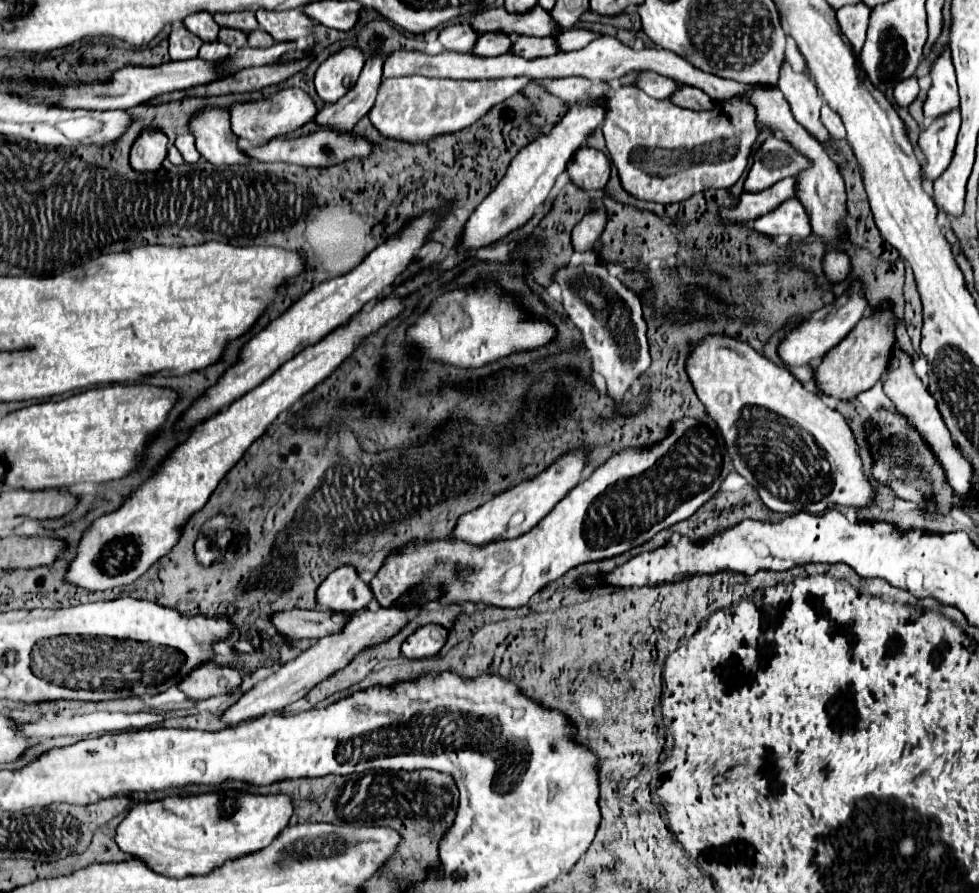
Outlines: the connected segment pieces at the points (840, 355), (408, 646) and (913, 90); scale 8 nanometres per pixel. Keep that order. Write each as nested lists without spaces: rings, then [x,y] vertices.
[[[876,310],[872,316],[862,318],[838,346],[824,354],[824,358],[814,366],[814,382],[822,394],[838,400],[854,400],[882,378],[884,366],[888,366],[888,348],[896,342],[894,330],[888,326],[890,318],[890,310]]]
[[[426,624],[410,634],[402,644],[402,654],[406,658],[430,658],[436,656],[446,644],[448,630],[440,624]]]
[[[908,78],[904,82],[900,82],[900,86],[894,88],[894,98],[896,98],[896,104],[900,108],[908,108],[916,96],[918,96],[918,80],[916,78]]]

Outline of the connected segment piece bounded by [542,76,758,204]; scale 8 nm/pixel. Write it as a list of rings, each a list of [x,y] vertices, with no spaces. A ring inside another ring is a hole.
[[[552,78],[542,80],[546,90],[568,104],[574,102],[594,102],[598,96],[606,98],[608,114],[604,120],[604,138],[614,166],[618,168],[618,176],[626,192],[630,192],[638,200],[650,200],[660,204],[682,202],[692,194],[698,194],[708,188],[730,188],[744,172],[750,156],[750,148],[758,136],[756,114],[748,102],[734,98],[732,102],[716,102],[716,110],[710,112],[694,112],[684,110],[670,100],[654,100],[644,94],[636,86],[620,86],[612,88],[606,82],[592,82],[584,78]],[[656,150],[690,150],[690,152],[656,152]]]

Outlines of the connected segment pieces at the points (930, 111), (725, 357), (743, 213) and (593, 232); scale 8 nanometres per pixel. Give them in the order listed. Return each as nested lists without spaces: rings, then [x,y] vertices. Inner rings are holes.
[[[946,50],[936,60],[936,64],[930,72],[930,78],[932,78],[932,88],[924,102],[924,116],[938,118],[942,114],[956,110],[960,104],[960,98],[958,98],[958,86],[956,86],[950,50]]]
[[[708,334],[690,350],[684,370],[696,396],[718,426],[736,472],[756,488],[772,512],[822,514],[834,504],[864,506],[874,496],[874,488],[862,472],[858,444],[844,416],[828,408],[816,392],[806,390],[788,370],[772,364],[750,344],[724,334]]]
[[[784,178],[776,182],[772,188],[762,190],[762,192],[742,192],[740,200],[732,208],[722,208],[720,218],[722,220],[736,220],[736,222],[752,222],[760,214],[766,214],[768,210],[774,210],[784,198],[794,196],[794,178]]]
[[[596,208],[592,214],[586,214],[572,230],[572,246],[576,252],[588,252],[600,238],[606,226],[606,210]]]

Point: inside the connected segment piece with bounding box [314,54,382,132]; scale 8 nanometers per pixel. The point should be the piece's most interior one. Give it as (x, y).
(341, 117)

